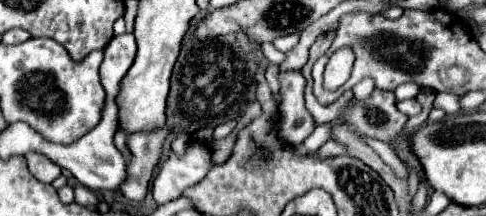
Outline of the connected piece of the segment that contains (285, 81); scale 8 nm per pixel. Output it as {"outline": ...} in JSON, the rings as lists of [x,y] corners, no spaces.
{"outline":[[[300,72],[280,74],[280,94],[282,94],[280,134],[292,146],[298,146],[316,128],[314,118],[304,106],[304,86],[306,80]]]}

